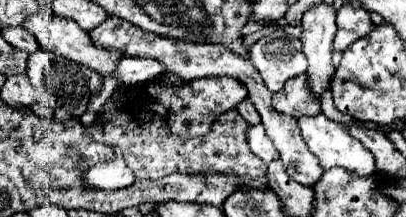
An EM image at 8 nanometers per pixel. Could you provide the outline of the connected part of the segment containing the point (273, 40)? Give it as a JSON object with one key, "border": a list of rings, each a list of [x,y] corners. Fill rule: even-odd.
{"border":[[[281,30],[257,40],[249,52],[253,66],[259,70],[265,86],[271,92],[279,92],[289,78],[305,72],[301,42],[283,34]]]}

